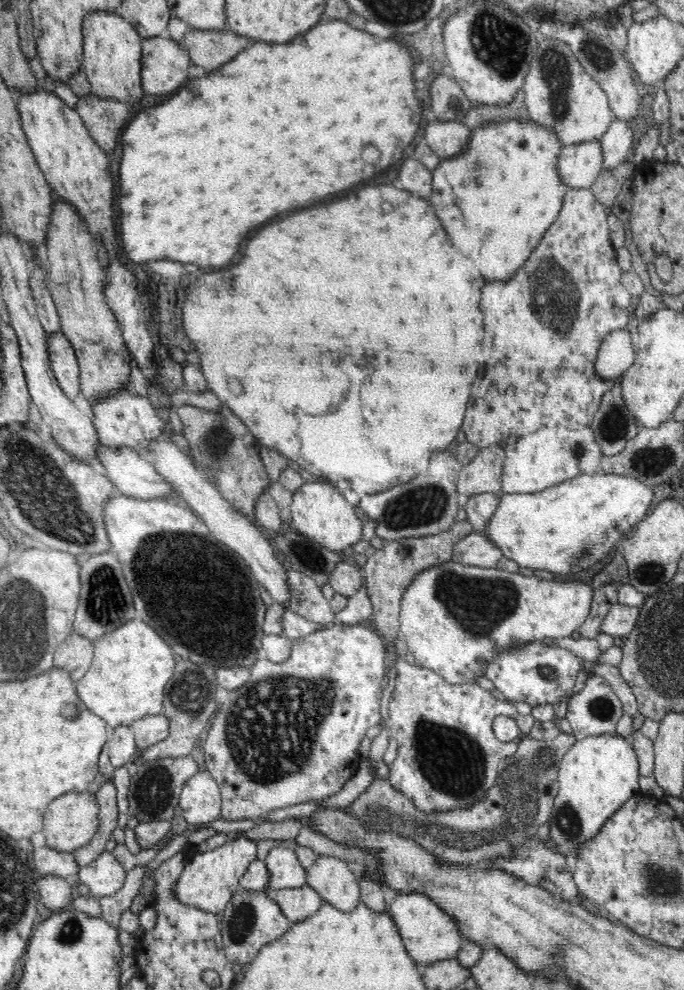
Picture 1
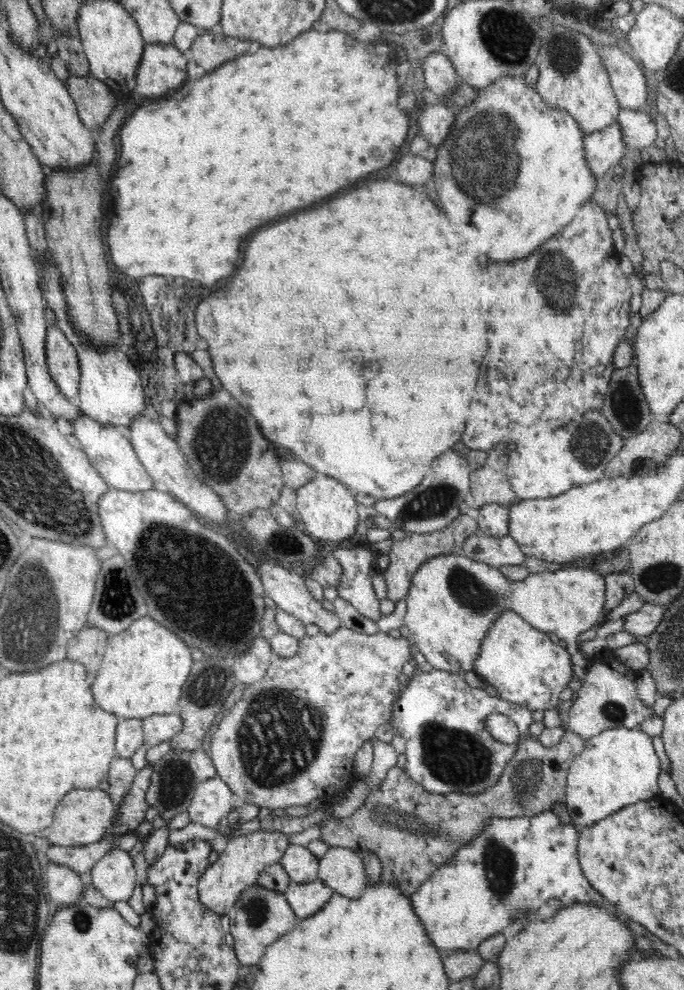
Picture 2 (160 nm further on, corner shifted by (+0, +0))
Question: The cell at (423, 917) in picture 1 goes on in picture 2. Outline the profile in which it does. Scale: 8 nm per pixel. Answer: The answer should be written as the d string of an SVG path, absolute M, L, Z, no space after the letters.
M552 810L538 813L536 817L492 817L485 827L471 841L461 846L453 859L443 864L410 897L414 913L424 923L429 940L438 947L438 951L472 951L478 948L490 936L502 932L506 926L522 922L531 922L532 914L540 910L542 904L556 898L564 906L590 903L604 907L606 902L600 892L588 884L588 877L582 873L578 861L578 829L572 823L562 822Z

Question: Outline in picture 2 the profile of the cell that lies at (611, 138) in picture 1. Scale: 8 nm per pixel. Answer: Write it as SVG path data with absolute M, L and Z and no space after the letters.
M621 108L617 121L620 123L622 139L628 151L654 145L658 130L654 119L646 111Z

